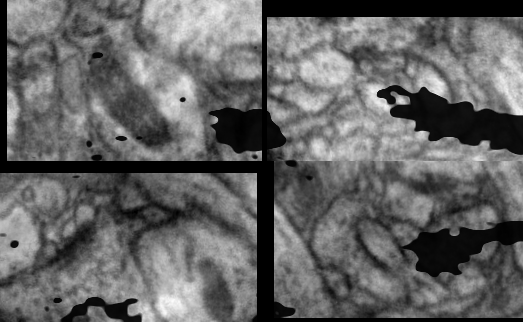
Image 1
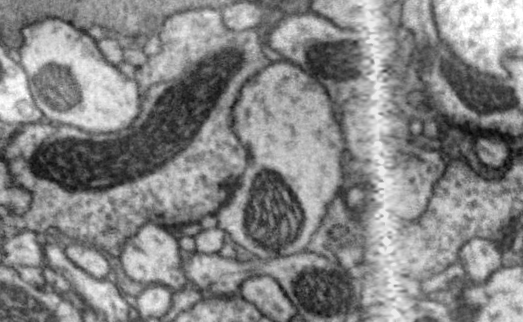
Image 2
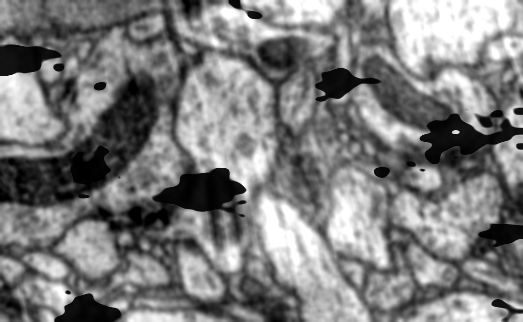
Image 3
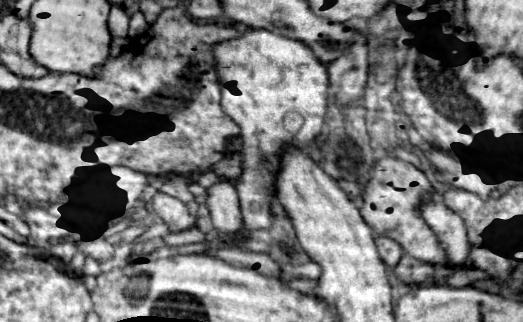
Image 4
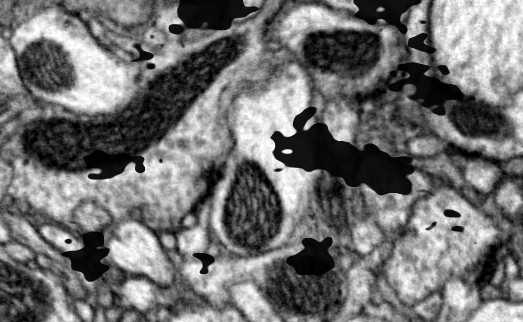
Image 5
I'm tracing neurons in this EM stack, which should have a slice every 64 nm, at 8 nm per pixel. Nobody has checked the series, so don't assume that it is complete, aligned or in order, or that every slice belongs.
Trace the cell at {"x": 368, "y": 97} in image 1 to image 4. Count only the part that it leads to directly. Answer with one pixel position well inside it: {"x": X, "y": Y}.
{"x": 173, "y": 212}

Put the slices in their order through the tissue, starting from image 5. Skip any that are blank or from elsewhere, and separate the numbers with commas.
5, 2, 3, 4, 1

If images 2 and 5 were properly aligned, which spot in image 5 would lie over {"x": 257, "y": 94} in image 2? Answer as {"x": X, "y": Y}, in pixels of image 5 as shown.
{"x": 247, "y": 81}

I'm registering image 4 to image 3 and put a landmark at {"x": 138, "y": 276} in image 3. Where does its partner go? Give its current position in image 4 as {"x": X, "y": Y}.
{"x": 172, "y": 225}

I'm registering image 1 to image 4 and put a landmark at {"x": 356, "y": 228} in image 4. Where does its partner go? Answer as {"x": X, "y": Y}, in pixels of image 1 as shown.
{"x": 306, "y": 260}

